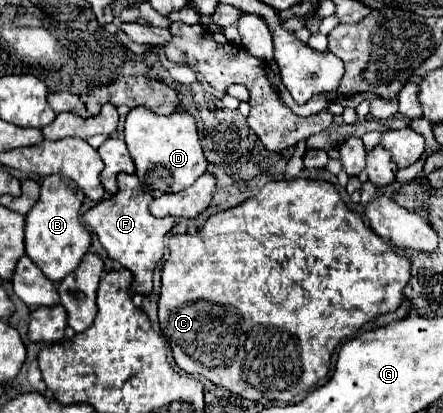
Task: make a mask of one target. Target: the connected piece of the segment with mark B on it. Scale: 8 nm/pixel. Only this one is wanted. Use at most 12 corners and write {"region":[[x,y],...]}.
{"region":[[66,176],[42,180],[26,214],[26,254],[64,280],[90,248],[84,192]]}

